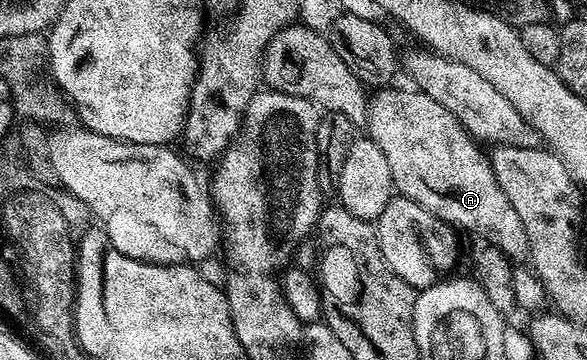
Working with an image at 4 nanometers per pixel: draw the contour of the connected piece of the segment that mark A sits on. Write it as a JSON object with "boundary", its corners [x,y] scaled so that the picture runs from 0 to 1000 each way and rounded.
{"boundary":[[[714,247],[668,250],[642,250],[641,267],[635,261],[629,272],[624,375],[641,394],[651,425],[658,425],[658,447],[664,447],[670,522],[687,550],[719,569],[719,581],[755,619],[765,619],[772,636],[806,642],[802,650],[809,661],[835,669],[855,692],[855,703],[874,733],[891,733],[901,717],[896,636],[882,592],[876,592],[876,569],[869,569],[855,514],[848,514],[848,492],[842,492],[836,439],[826,422],[825,431],[818,422],[819,400],[797,372],[797,361],[773,325],[773,314],[767,314],[767,303],[746,292],[746,281],[726,269]]]}

